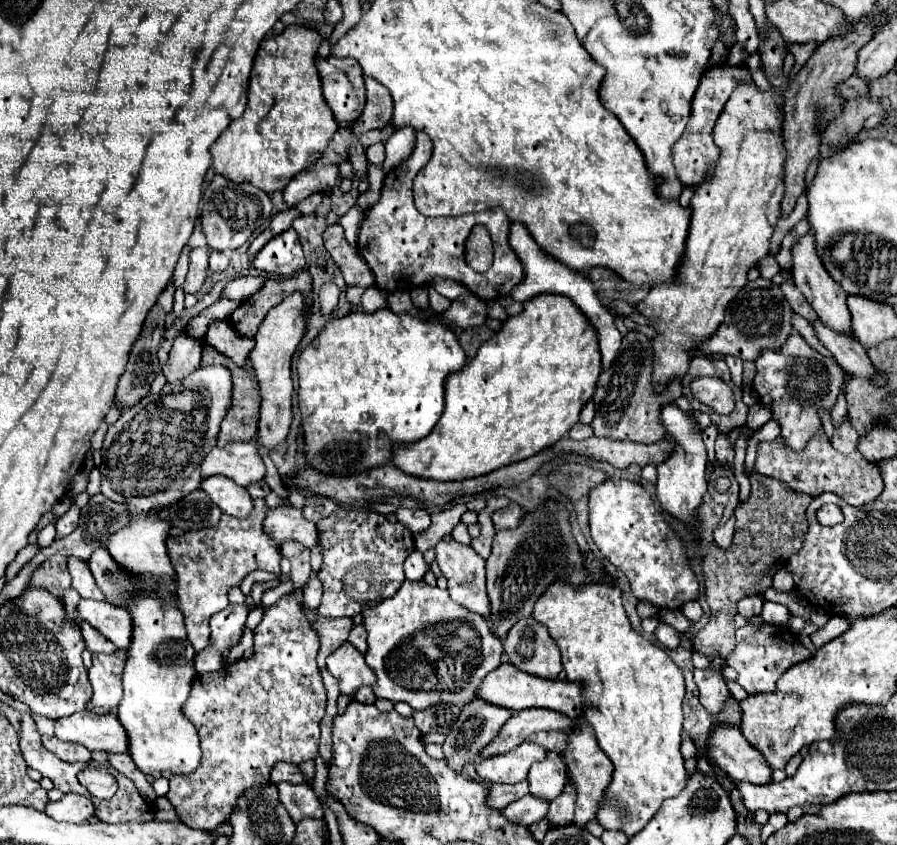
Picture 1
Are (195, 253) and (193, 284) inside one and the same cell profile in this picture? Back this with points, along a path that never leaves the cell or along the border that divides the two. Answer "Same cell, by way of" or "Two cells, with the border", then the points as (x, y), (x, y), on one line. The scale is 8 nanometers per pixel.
Same cell, by way of (197, 269)

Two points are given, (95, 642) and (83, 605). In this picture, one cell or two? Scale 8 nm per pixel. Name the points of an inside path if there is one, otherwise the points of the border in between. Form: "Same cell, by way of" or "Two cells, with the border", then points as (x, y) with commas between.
Two cells, with the border (79, 620), (86, 621), (91, 627), (96, 628), (98, 632), (106, 636), (119, 649)

